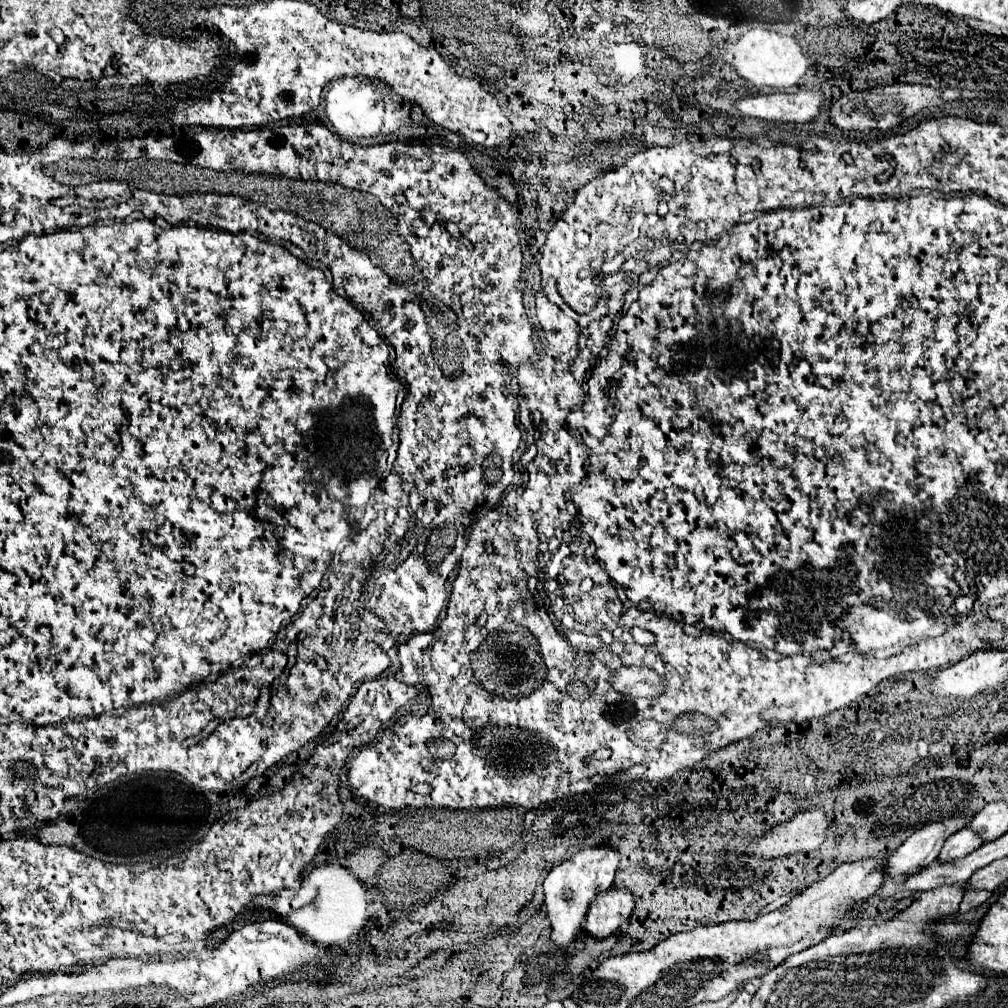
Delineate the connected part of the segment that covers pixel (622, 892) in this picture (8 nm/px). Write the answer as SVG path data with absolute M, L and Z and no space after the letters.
M613 886L605 892L597 892L585 916L585 930L595 938L605 938L617 932L629 920L633 906L633 894L625 888Z

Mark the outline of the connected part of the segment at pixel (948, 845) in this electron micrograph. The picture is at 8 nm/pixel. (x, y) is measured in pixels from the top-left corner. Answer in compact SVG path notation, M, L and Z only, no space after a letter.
M967 826L961 832L955 832L953 836L949 836L949 840L945 842L945 846L943 846L941 854L939 854L939 860L965 858L965 854L977 850L981 844L983 844L981 836Z

